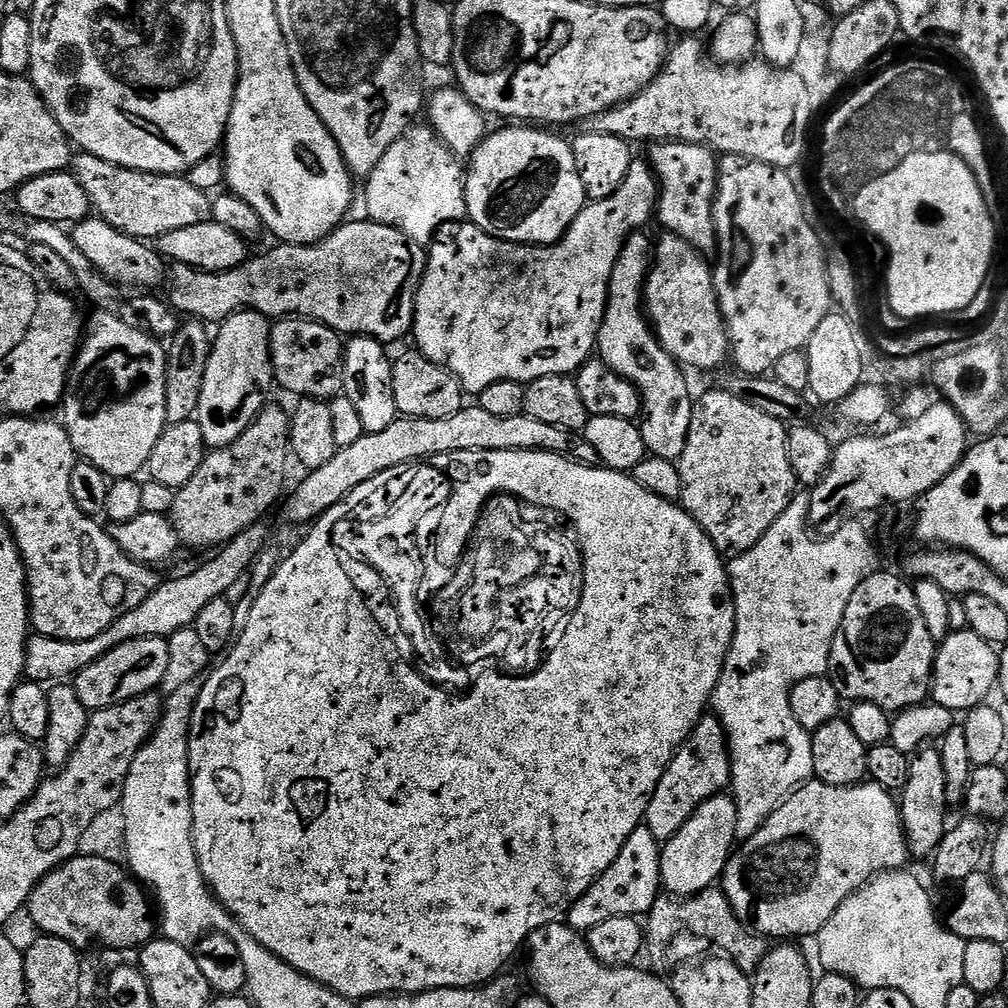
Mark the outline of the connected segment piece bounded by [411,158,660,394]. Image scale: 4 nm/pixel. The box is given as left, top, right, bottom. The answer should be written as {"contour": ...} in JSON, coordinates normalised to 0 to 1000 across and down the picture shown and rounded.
{"contour":[[[628,158],[625,169],[621,169],[621,177],[605,196],[597,196],[580,201],[579,207],[569,216],[569,220],[562,228],[562,232],[552,242],[511,242],[505,238],[495,238],[482,232],[474,223],[467,220],[449,220],[438,223],[434,228],[427,245],[423,250],[421,272],[417,275],[415,285],[411,290],[413,308],[409,314],[408,332],[413,333],[412,344],[418,353],[427,359],[446,367],[450,375],[454,375],[461,390],[475,391],[482,387],[482,383],[490,383],[490,379],[505,377],[523,382],[527,377],[542,375],[543,373],[563,373],[569,371],[588,352],[591,343],[591,332],[595,326],[595,317],[599,313],[599,305],[603,299],[603,281],[605,272],[609,272],[609,260],[613,260],[613,252],[617,252],[617,244],[623,233],[632,228],[642,227],[643,217],[646,219],[651,213],[651,198],[655,194],[655,185],[651,181],[651,172],[646,163],[638,158]]]}

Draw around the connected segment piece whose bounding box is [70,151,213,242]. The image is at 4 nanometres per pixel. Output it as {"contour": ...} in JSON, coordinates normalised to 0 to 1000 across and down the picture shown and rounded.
{"contour":[[[76,150],[69,160],[69,170],[85,188],[94,213],[105,219],[113,228],[144,240],[167,234],[169,228],[190,226],[210,218],[211,195],[196,188],[182,174],[166,171],[138,171],[105,161],[88,151]]]}

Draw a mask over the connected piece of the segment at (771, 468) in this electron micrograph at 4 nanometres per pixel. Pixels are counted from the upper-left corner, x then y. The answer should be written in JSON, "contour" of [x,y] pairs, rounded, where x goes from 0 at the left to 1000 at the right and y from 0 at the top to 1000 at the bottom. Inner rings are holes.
{"contour":[[[714,386],[699,387],[689,394],[681,440],[675,450],[673,463],[677,476],[674,499],[696,522],[708,538],[715,552],[725,554],[744,546],[760,530],[791,491],[792,477],[780,450],[782,425],[779,418],[760,411],[759,408]]]}

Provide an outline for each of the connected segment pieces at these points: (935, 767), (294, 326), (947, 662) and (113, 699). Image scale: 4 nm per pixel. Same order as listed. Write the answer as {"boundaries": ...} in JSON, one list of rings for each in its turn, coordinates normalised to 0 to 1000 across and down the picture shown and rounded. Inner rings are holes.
{"boundaries":[[[[917,740],[902,753],[899,776],[891,787],[891,797],[897,831],[901,836],[901,848],[906,854],[920,854],[935,835],[938,824],[937,804],[941,801],[935,752],[928,741]]],[[[278,315],[270,321],[268,347],[270,348],[270,375],[294,395],[310,394],[326,398],[338,392],[341,380],[342,338],[338,330],[313,317],[301,315]]],[[[962,625],[941,626],[929,644],[929,655],[925,658],[924,697],[938,701],[947,708],[959,707],[960,703],[975,699],[980,686],[989,682],[988,660],[990,647],[973,631]]],[[[154,631],[130,635],[109,645],[93,657],[89,657],[76,668],[73,672],[75,688],[81,700],[89,704],[108,702],[134,690],[143,690],[146,687],[160,682],[167,656],[169,656],[169,649],[167,648],[167,635],[164,632]]]]}

